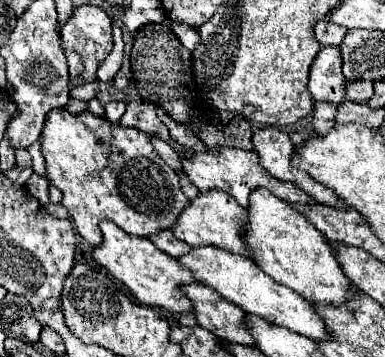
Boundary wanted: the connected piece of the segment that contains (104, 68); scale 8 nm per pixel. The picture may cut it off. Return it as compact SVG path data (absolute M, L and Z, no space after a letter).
M113 16L113 52L109 54L109 58L105 58L105 62L101 62L99 70L97 70L97 78L101 82L113 82L115 74L121 68L121 60L123 60L123 36L121 36L121 28Z

